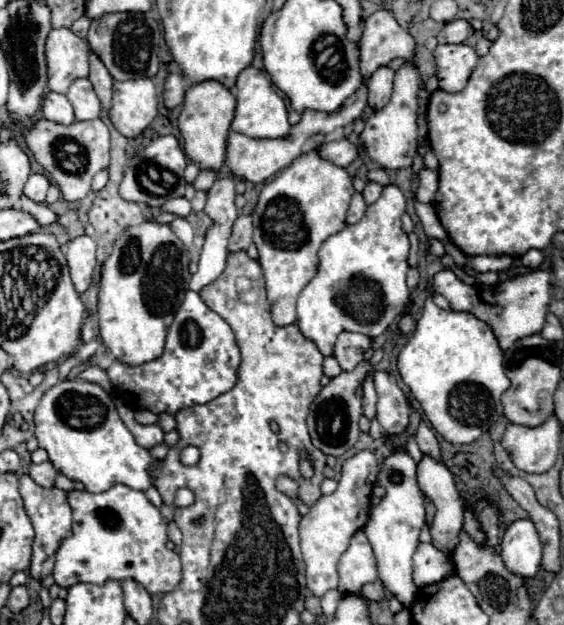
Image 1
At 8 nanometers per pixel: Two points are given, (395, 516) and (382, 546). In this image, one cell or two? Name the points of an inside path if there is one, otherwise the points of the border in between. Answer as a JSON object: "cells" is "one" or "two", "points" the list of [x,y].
{"cells":"one","points":[[380,529]]}

